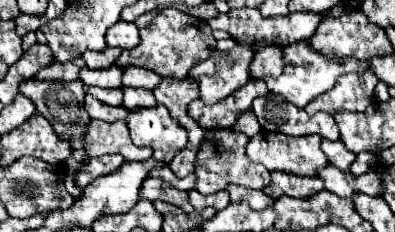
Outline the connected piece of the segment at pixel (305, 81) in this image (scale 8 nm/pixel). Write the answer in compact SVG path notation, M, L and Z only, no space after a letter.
M295 42L295 44L289 44L283 48L285 52L285 60L287 60L287 66L283 70L283 74L279 78L267 78L265 84L271 92L275 94L281 94L285 96L289 102L293 102L295 106L301 106L305 108L313 98L317 98L319 94L331 90L339 78L339 74L347 74L347 72L365 72L369 68L369 62L359 62L355 58L345 58L341 64L331 60L331 58L325 58L321 56L319 52L311 50L307 46L307 42Z

